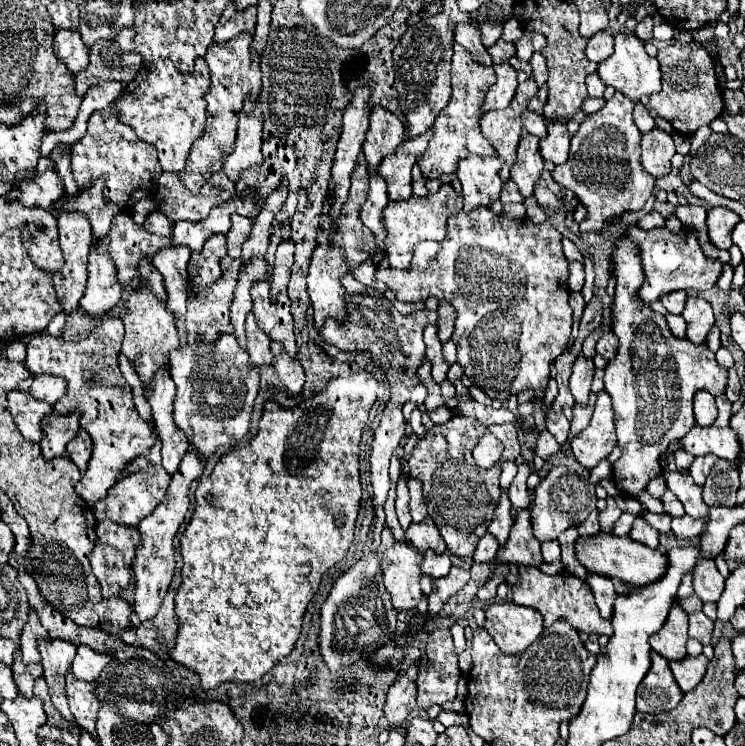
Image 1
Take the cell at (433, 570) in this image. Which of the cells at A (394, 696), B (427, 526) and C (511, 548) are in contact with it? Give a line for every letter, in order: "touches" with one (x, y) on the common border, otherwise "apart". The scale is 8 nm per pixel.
A: apart
B: touches (434, 552)
C: apart

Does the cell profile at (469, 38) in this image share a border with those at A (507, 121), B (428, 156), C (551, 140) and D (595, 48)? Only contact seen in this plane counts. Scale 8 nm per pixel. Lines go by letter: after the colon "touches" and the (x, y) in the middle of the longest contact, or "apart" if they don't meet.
A: apart
B: touches (471, 55)
C: apart
D: apart

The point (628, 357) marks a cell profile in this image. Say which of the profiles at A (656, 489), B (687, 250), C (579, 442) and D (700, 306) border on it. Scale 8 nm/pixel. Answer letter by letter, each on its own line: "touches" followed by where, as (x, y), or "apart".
A: touches (652, 479)
B: touches (642, 268)
C: touches (614, 414)
D: touches (694, 342)

